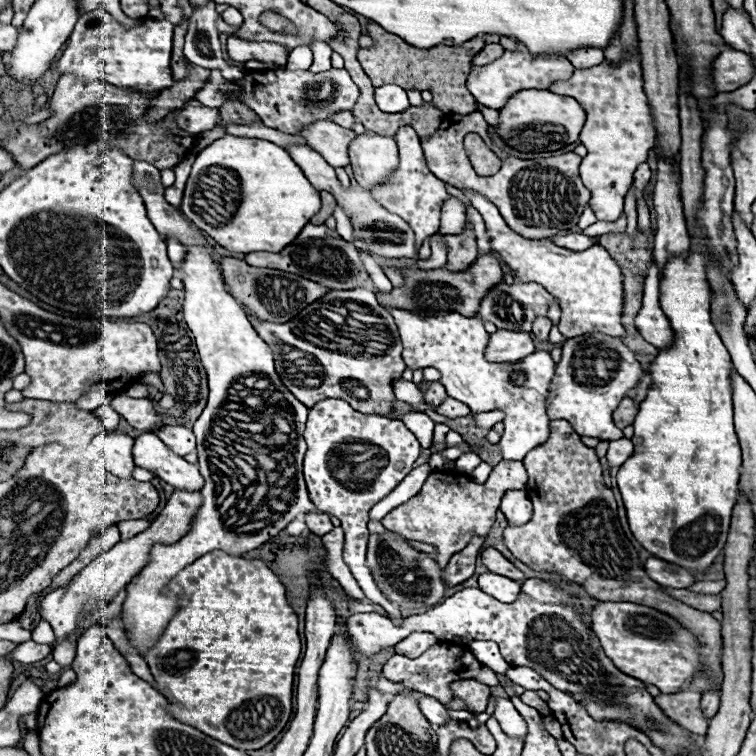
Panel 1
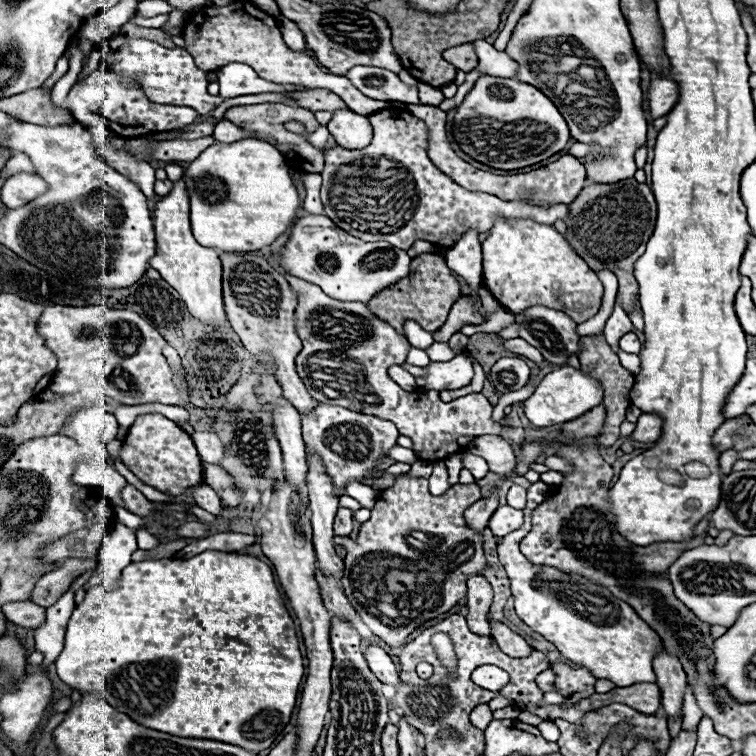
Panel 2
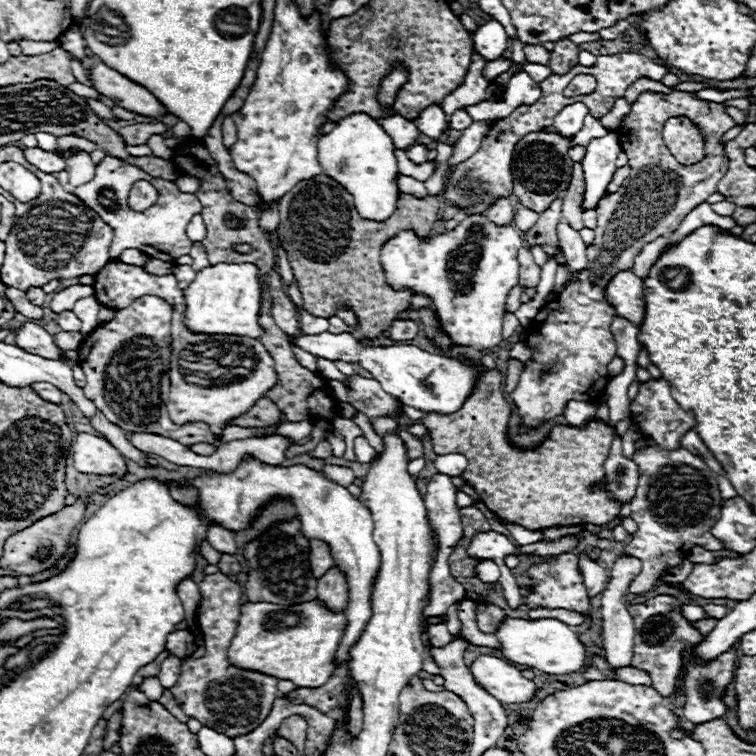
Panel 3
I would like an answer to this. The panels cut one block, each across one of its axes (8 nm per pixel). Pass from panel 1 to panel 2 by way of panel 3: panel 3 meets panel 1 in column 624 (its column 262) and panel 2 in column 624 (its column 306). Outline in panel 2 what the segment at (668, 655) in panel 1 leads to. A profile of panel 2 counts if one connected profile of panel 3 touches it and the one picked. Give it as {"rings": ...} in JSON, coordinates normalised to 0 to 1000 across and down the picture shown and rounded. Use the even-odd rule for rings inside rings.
{"rings":[[[717,635],[706,638],[698,646],[693,693],[688,696],[688,701],[669,706],[659,720],[659,738],[675,762],[683,812],[706,836],[712,836],[725,849],[730,849],[749,873],[754,873],[767,884],[778,884],[786,897],[807,899],[815,907],[828,907],[841,902],[868,902],[862,886],[862,870],[868,868],[868,862],[873,862],[873,847],[870,839],[839,810],[836,802],[812,791],[796,775],[783,772],[778,765],[767,765],[765,772],[765,759],[762,762],[746,759],[743,754],[735,754],[730,749],[704,746],[685,728],[685,717],[693,709],[693,701],[701,701],[704,675],[720,664],[725,646],[728,643],[722,643]]]}

